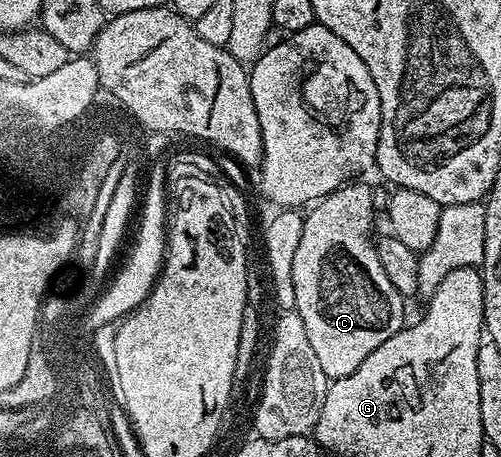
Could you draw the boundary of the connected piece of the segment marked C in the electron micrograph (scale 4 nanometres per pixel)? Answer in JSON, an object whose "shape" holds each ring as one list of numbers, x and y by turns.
{"shape":[[349,183,335,189,330,195,321,197,304,213,302,240,298,242,298,252,294,254,294,312,302,315,310,347,314,347,314,355,318,355,318,363,329,379,345,377,350,375,350,371,358,371,358,367,362,367,362,359,366,359,370,351,382,347,390,335,406,325,406,298,394,291,394,283,390,275,382,271,382,263,376,254,372,217,377,216,377,211,370,200,372,185,356,184,360,183]]}

